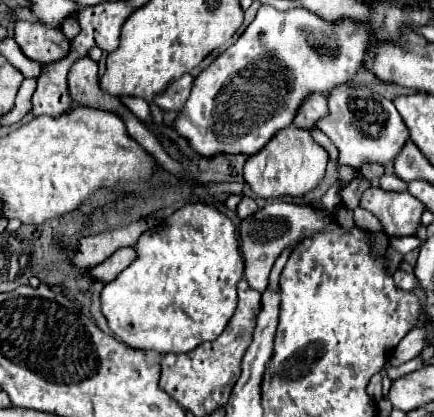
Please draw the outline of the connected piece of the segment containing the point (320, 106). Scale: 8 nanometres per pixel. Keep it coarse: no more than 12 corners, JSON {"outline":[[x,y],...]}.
{"outline":[[310,95],[294,125],[310,131],[328,115],[328,97]]}

